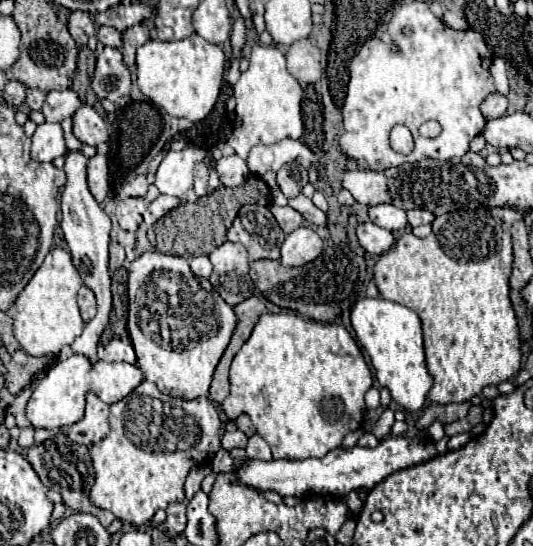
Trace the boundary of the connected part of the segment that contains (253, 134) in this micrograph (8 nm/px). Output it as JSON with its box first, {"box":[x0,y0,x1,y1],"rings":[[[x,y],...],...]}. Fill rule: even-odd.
{"box":[229,46,303,160],"rings":[[[253,46],[249,68],[242,72],[233,97],[237,100],[237,116],[243,120],[239,130],[233,130],[229,146],[245,160],[251,146],[255,144],[277,144],[285,138],[299,140],[303,136],[303,120],[301,120],[301,100],[303,90],[299,82],[285,68],[285,54],[277,46]],[[289,94],[289,96],[287,96]]]}

